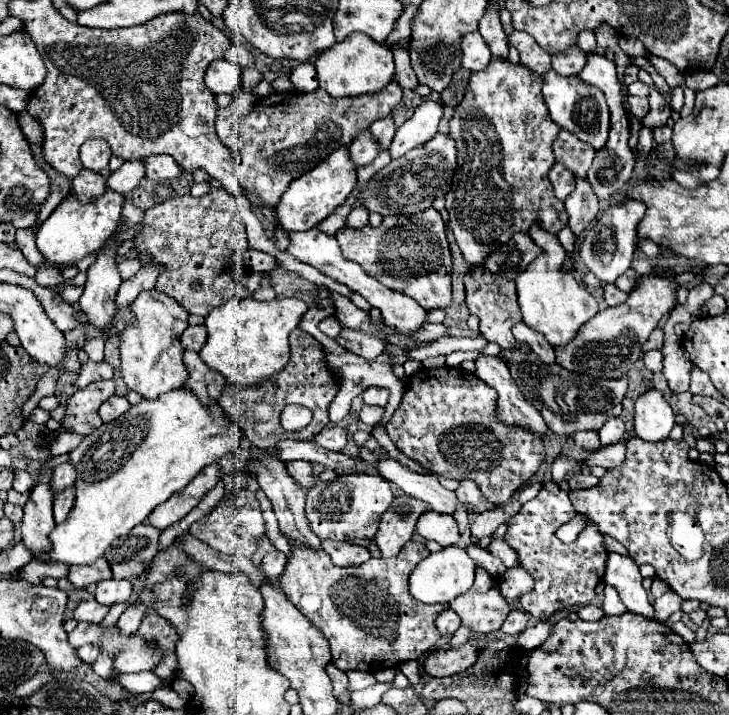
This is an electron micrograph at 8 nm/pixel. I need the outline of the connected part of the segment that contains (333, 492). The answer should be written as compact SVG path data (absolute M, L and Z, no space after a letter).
M348 473L338 475L338 479L328 483L318 483L306 493L306 517L310 521L310 529L320 539L372 539L376 535L380 517L390 507L394 495L388 485L378 475L366 473Z

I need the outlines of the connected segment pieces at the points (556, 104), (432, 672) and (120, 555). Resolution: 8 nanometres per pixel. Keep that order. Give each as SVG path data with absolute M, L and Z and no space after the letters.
M552 69L542 79L542 95L546 101L546 107L550 111L550 117L566 131L574 133L578 139L590 143L594 149L604 147L608 139L608 127L610 127L610 111L604 99L604 93L600 89L594 89L592 85L580 81L580 77L560 77Z
M466 641L460 647L440 647L434 649L424 661L424 675L428 677L448 677L460 673L476 663L478 647L474 641Z
M140 523L126 537L116 539L104 553L116 579L136 579L158 553L160 529Z

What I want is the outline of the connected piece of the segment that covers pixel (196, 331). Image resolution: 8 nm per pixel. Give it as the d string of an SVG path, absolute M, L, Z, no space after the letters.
M198 325L198 327L188 327L182 337L180 337L180 343L184 349L188 351L200 351L202 345L206 343L208 339L208 331L204 329L204 325Z

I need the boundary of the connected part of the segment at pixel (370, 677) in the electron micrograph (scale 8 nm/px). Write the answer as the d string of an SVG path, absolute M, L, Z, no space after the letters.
M348 671L347 676L349 679L348 690L350 692L362 690L371 685L374 685L377 682L374 677L374 674L368 671Z

